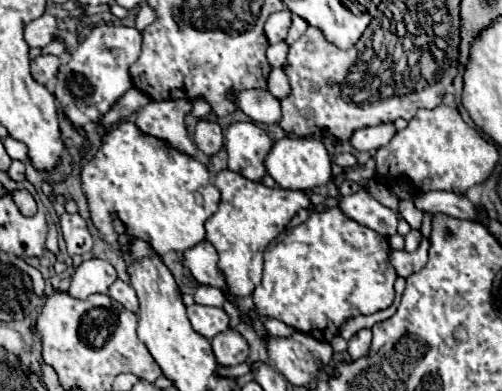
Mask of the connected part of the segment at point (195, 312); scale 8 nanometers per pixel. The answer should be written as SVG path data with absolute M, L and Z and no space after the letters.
M193 304L187 308L189 322L195 332L199 332L205 338L213 338L219 332L229 330L229 316L223 308L211 308L211 306L201 306Z

